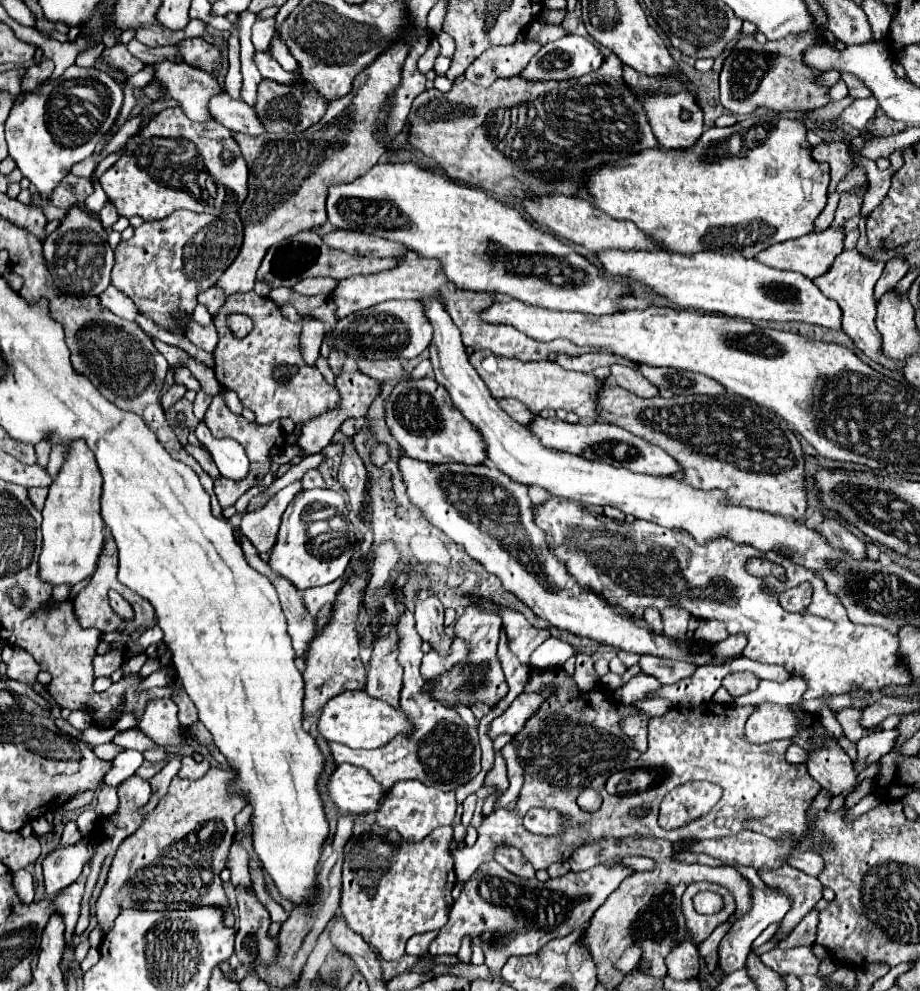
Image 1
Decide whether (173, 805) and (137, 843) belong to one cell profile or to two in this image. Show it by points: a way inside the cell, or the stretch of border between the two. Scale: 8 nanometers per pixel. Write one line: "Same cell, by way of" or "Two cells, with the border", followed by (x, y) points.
Same cell, by way of (162, 816)

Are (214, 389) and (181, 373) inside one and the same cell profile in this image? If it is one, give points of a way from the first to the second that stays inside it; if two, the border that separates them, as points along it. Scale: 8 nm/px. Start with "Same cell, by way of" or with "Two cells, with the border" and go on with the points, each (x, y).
Two cells, with the border (183, 365), (185, 368), (188, 368), (191, 374), (193, 374), (193, 376), (195, 376), (195, 378), (200, 382), (201, 390)

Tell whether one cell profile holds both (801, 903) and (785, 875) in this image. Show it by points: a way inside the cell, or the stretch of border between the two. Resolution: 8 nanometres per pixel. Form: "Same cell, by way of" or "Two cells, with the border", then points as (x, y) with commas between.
Same cell, by way of (796, 889)

